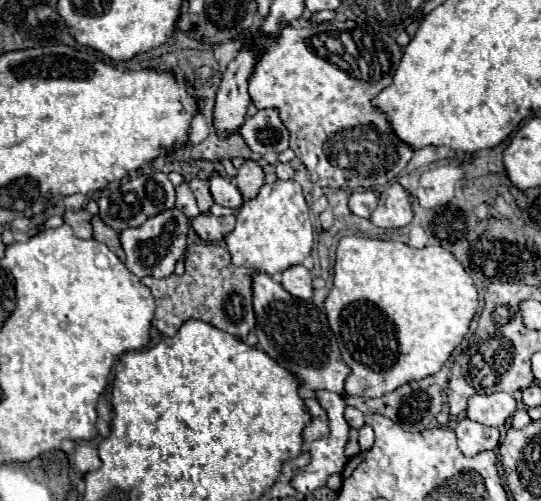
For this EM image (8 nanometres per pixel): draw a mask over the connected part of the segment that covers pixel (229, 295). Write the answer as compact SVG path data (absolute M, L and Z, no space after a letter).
M192 243L186 249L186 271L184 275L172 273L170 277L156 279L144 277L142 283L156 297L156 315L152 325L164 335L176 335L188 319L200 319L220 331L234 335L236 339L246 339L254 329L254 309L252 309L252 289L250 275L254 271L246 267L236 267L230 263L230 255L224 247L210 243Z

